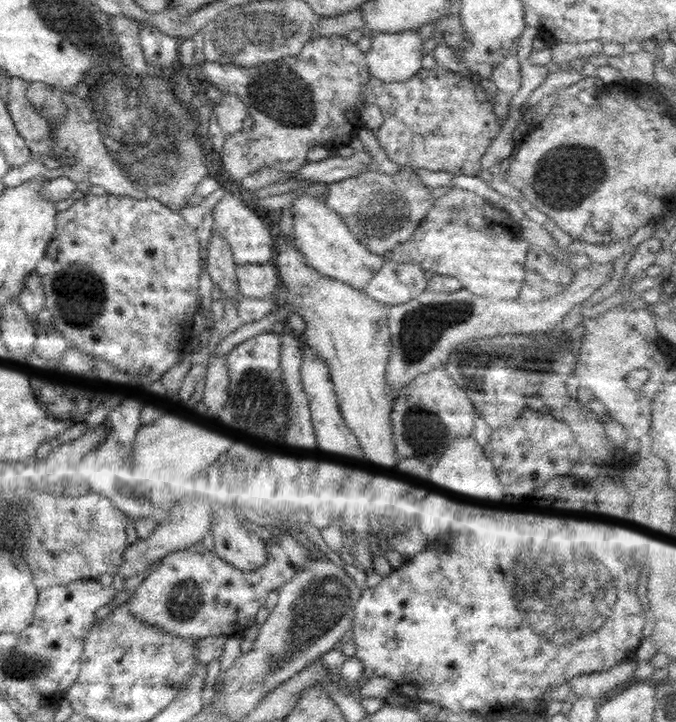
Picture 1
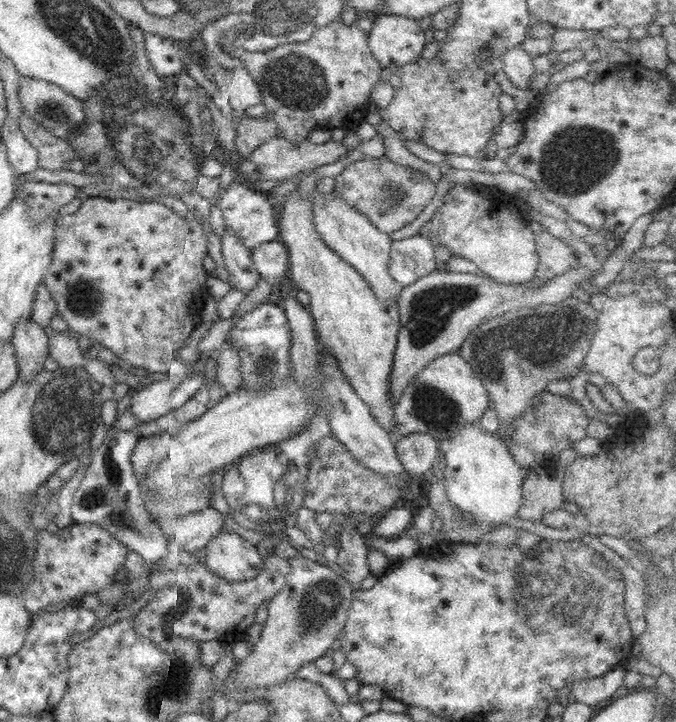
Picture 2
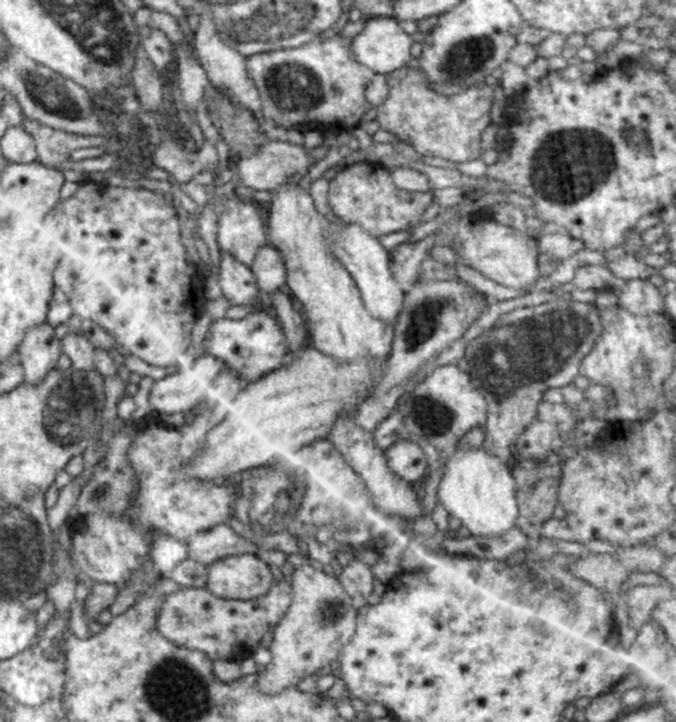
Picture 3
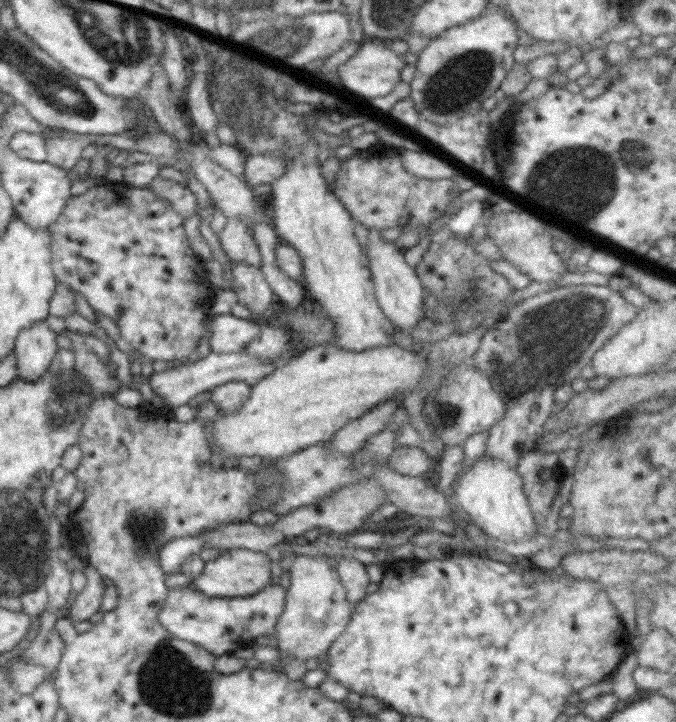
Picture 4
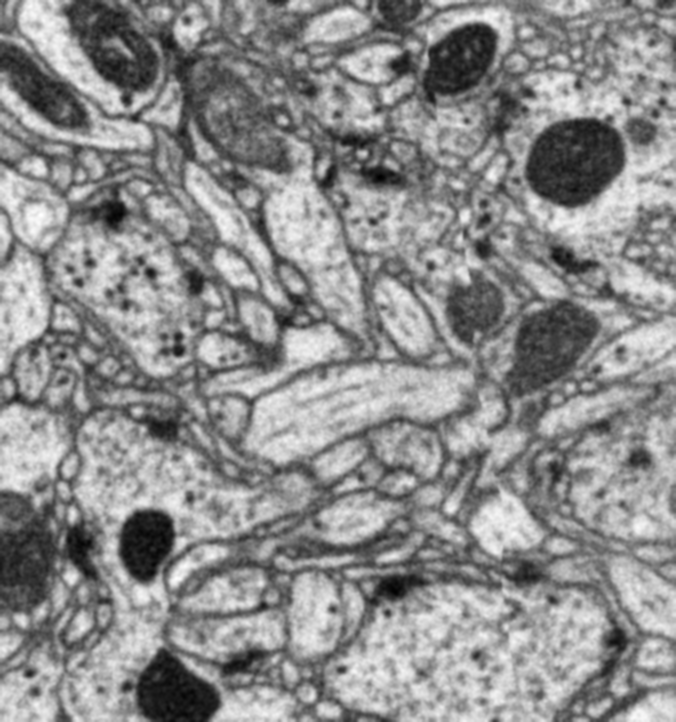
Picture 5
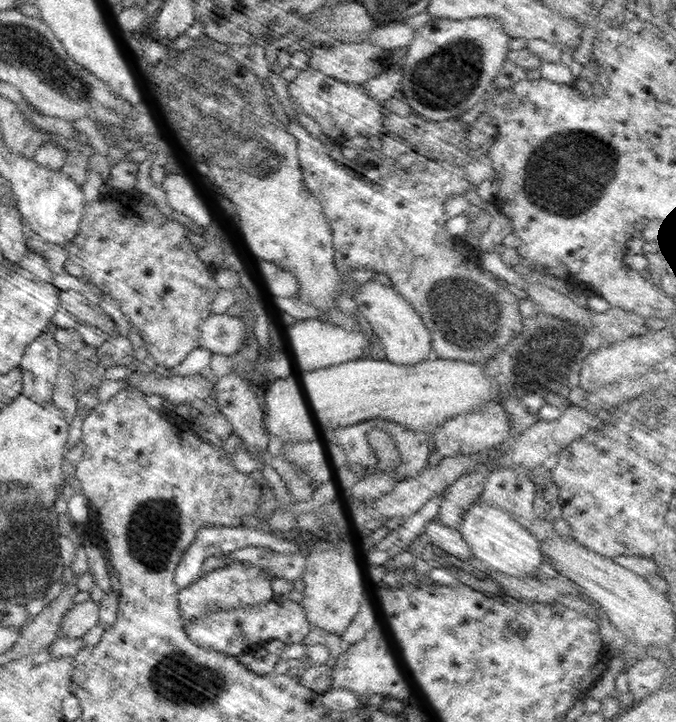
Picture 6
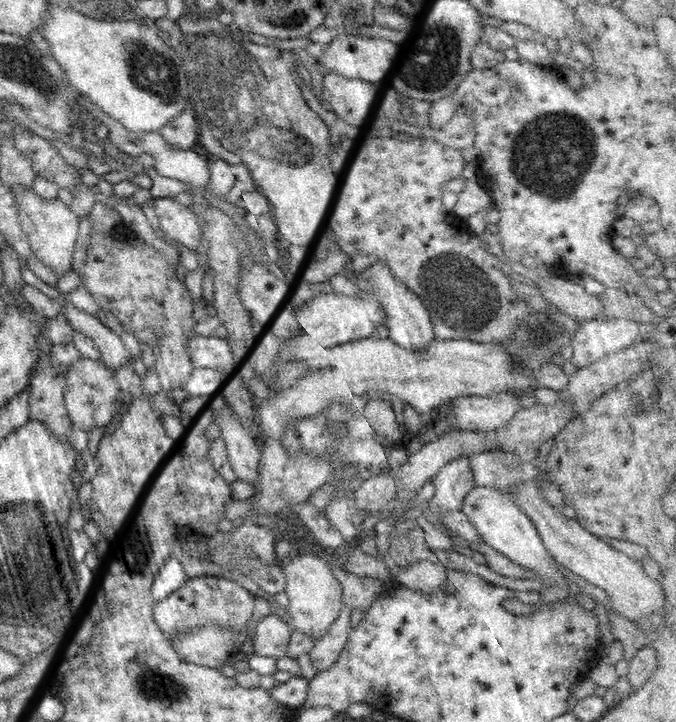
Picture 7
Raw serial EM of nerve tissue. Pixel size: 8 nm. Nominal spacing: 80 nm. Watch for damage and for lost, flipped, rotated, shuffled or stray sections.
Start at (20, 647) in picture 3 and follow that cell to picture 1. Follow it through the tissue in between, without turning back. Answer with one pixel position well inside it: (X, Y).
(5, 597)

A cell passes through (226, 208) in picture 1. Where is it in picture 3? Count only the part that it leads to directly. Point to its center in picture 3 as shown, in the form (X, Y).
(241, 230)

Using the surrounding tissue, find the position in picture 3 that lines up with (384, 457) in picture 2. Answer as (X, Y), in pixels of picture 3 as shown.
(377, 463)

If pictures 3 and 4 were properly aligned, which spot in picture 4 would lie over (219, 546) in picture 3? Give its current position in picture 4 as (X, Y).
(215, 538)

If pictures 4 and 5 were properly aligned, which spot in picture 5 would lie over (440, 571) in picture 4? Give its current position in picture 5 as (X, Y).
(437, 588)

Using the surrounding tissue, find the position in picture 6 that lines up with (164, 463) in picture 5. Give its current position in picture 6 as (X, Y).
(171, 451)

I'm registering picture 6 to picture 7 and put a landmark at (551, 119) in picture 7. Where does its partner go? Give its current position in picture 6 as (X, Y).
(567, 138)

